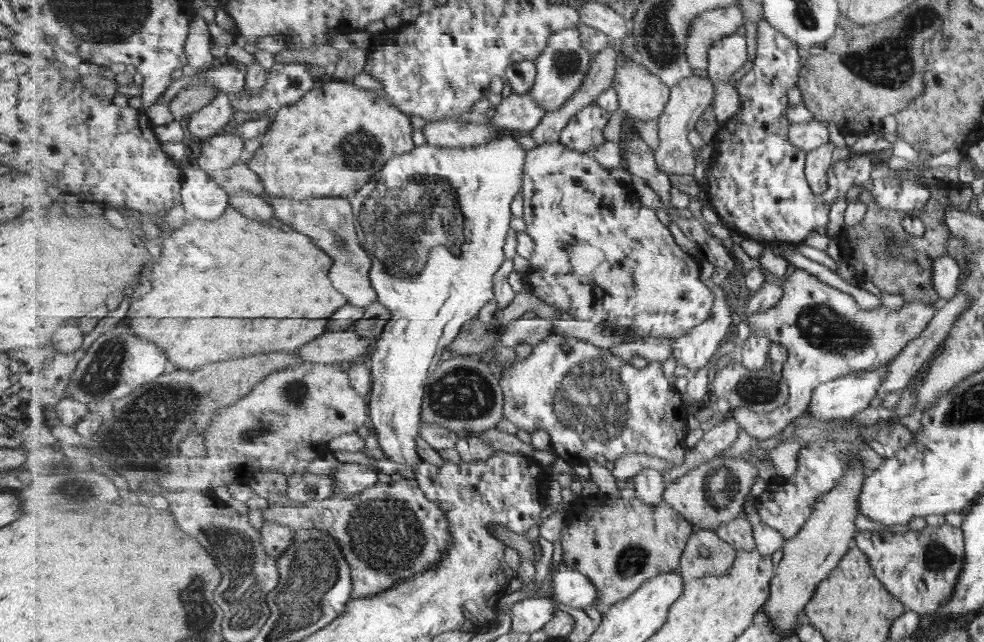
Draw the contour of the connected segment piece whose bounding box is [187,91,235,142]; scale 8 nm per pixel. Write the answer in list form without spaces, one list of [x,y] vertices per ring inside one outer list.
[[[219,91],[217,97],[209,105],[199,109],[188,118],[188,130],[193,138],[204,142],[219,135],[222,129],[231,122],[233,114],[235,114],[235,107],[230,95]]]

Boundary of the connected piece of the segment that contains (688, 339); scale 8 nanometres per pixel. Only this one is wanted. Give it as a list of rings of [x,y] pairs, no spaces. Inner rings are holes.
[[[706,259],[700,261],[700,264],[702,268],[702,280],[705,284],[709,285],[711,290],[715,293],[714,310],[711,311],[711,316],[709,316],[703,324],[691,328],[686,335],[684,334],[682,337],[677,337],[675,341],[673,341],[674,358],[679,365],[688,368],[691,373],[701,370],[701,368],[706,368],[707,364],[709,364],[709,360],[715,356],[715,352],[719,350],[719,346],[724,342],[724,338],[727,336],[727,330],[729,330],[729,326],[731,326],[731,322],[733,322],[733,318],[731,318],[732,310],[729,306],[729,302],[727,302],[728,300],[725,299],[723,289],[715,286],[715,284],[711,282],[711,274],[715,274],[716,267]]]

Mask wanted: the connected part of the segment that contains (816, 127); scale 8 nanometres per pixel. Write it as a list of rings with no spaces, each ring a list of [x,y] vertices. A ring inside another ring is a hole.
[[[815,118],[806,123],[793,122],[789,134],[790,144],[794,145],[794,148],[802,149],[805,153],[831,143],[829,128],[827,128],[825,121]]]

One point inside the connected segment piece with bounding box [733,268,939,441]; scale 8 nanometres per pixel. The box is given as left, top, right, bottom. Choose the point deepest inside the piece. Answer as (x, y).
(829, 335)

